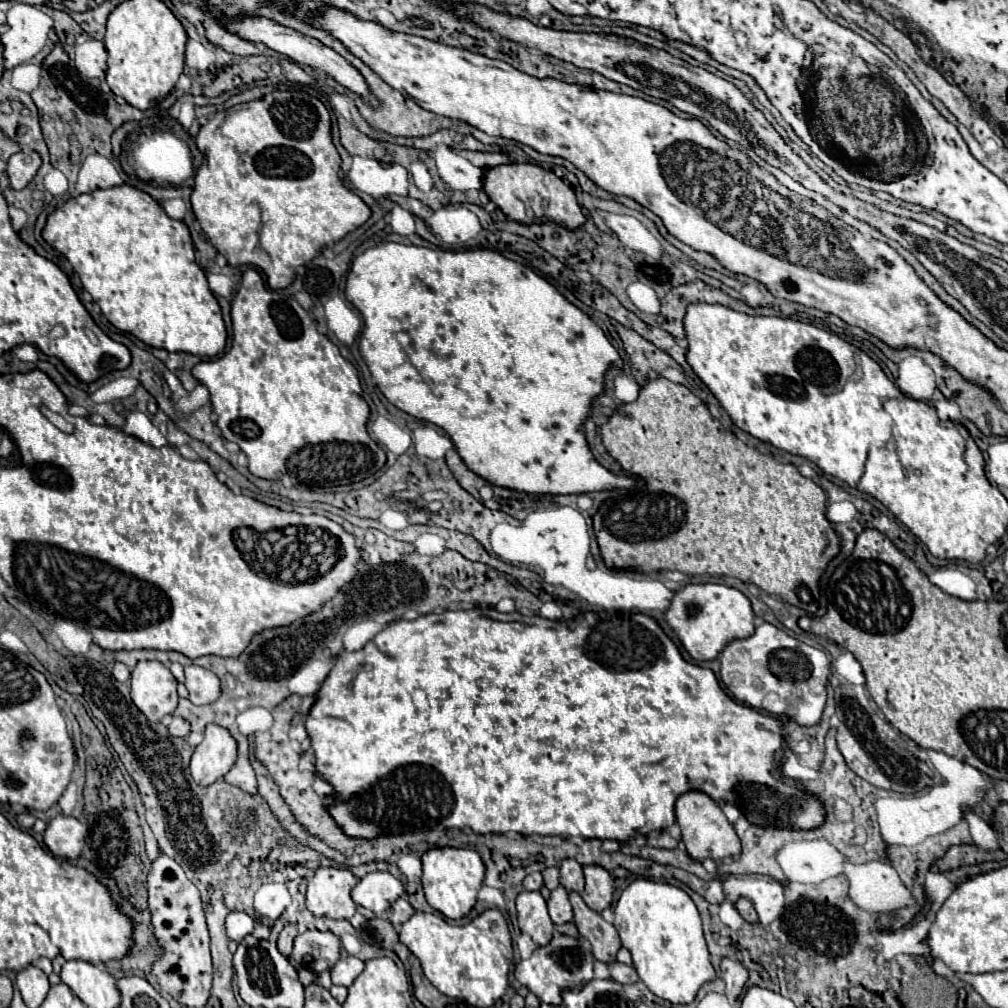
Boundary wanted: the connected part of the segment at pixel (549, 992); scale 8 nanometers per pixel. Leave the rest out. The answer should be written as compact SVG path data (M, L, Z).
M560 935L554 937L548 945L538 947L528 959L520 961L516 967L516 979L528 987L540 1001L550 1003L550 1005L560 1005L562 1003L562 991L564 989L580 989L586 983L592 981L592 953L582 947L582 943L574 937Z

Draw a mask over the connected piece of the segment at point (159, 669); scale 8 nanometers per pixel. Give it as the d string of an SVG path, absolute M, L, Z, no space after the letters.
M138 661L132 669L130 697L134 705L156 723L164 715L174 713L178 705L176 685L178 681L160 661Z

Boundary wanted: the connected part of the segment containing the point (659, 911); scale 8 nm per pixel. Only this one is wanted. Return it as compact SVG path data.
M636 879L622 891L614 915L614 927L622 947L632 953L640 981L644 981L656 997L674 1005L686 1005L696 999L704 983L716 977L708 959L698 909L686 891L668 883Z

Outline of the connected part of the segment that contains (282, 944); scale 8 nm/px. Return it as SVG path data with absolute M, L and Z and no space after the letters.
M288 923L288 925L280 931L280 935L278 935L278 949L280 949L280 953L282 953L284 957L290 957L290 953L292 953L292 941L294 941L296 933L298 933L298 929L296 929L294 923Z

